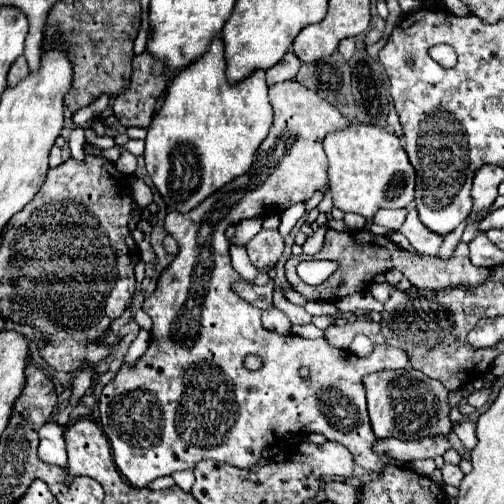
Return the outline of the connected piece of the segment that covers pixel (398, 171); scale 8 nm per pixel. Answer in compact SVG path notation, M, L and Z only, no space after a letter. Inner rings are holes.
M351 124L345 130L327 134L323 148L329 160L329 190L333 206L343 212L357 212L367 220L381 208L405 208L413 202L415 170L397 136L385 128Z

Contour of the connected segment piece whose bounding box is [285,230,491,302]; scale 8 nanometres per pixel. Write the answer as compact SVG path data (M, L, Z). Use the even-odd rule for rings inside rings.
M327 230L327 240L325 240L325 246L319 254L311 256L313 260L333 260L333 262L339 262L339 270L323 284L323 286L309 286L305 284L297 272L295 272L295 266L303 260L305 256L295 256L291 258L287 264L285 264L285 272L287 272L287 280L289 284L301 294L305 296L307 300L325 300L325 302L337 302L341 298L323 298L325 290L329 290L329 294L335 294L335 296L347 296L349 292L349 276L353 276L353 282L357 282L357 286L365 286L369 284L369 280L373 280L375 274L379 272L387 272L391 268L397 268L399 272L403 272L403 276L415 286L415 288L429 288L429 290L441 290L441 288L449 288L449 286L475 286L475 284L483 284L483 280L487 280L489 276L489 268L479 268L479 266L473 266L471 260L469 260L469 248L465 242L459 242L453 256L451 258L439 258L439 256L419 256L411 250L403 250L401 246L397 246L391 238L387 236L375 236L367 230L359 230L357 234L349 234L349 232L337 232L337 230ZM349 250L355 250L355 254L359 254L357 258L351 256L351 262L349 262Z

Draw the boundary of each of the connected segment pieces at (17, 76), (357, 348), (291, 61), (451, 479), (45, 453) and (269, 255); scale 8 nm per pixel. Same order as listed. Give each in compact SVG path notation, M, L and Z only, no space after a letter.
M19 56L19 58L15 60L15 64L11 66L11 70L9 70L9 76L7 76L9 86L15 86L19 80L23 80L23 78L27 76L27 72L29 72L27 60L25 60L25 56Z
M362 334L357 335L349 347L349 351L359 357L369 356L372 349L374 349L374 344Z
M287 52L281 62L277 62L275 66L271 66L267 70L267 84L277 84L277 82L295 78L299 66L301 66L301 60L293 52Z
M445 464L443 466L443 480L445 484L451 484L451 486L459 486L459 482L463 480L463 472L459 466L451 466L451 464Z
M47 422L39 430L39 458L49 464L67 466L67 450L63 440L63 430L55 422Z
M261 230L257 236L249 240L245 248L253 266L259 270L255 282L263 284L267 278L267 270L275 266L283 254L283 238L279 230Z

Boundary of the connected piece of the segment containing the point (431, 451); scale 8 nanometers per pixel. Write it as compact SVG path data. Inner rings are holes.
M443 436L409 440L409 442L395 440L395 438L375 442L375 452L377 454L385 454L385 456L391 456L391 458L401 460L401 462L413 462L413 460L419 460L419 458L443 456L449 448L451 448L451 444Z

